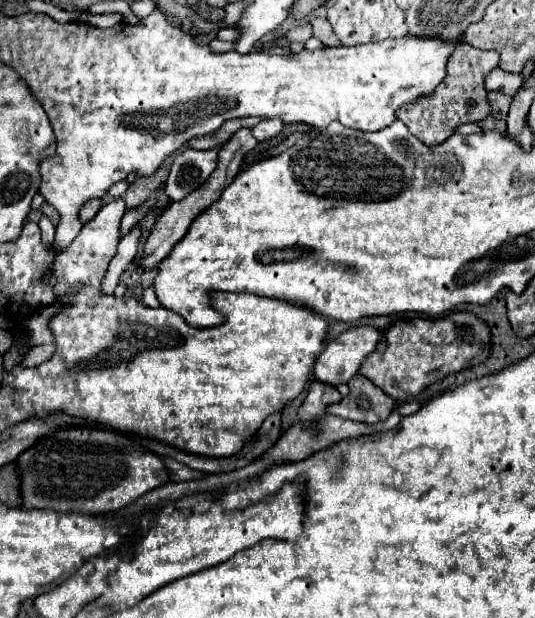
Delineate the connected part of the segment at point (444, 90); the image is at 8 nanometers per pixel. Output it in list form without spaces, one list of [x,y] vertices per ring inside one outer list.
[[[460,42],[452,58],[448,58],[446,66],[446,78],[436,86],[432,96],[424,96],[420,100],[414,100],[412,104],[404,104],[404,108],[396,110],[396,118],[406,124],[406,128],[428,146],[436,146],[444,142],[448,136],[456,132],[458,126],[466,122],[480,122],[488,114],[492,114],[492,106],[488,102],[488,90],[484,88],[486,76],[500,64],[500,54],[496,50],[480,50],[474,46],[468,46],[466,42]]]

